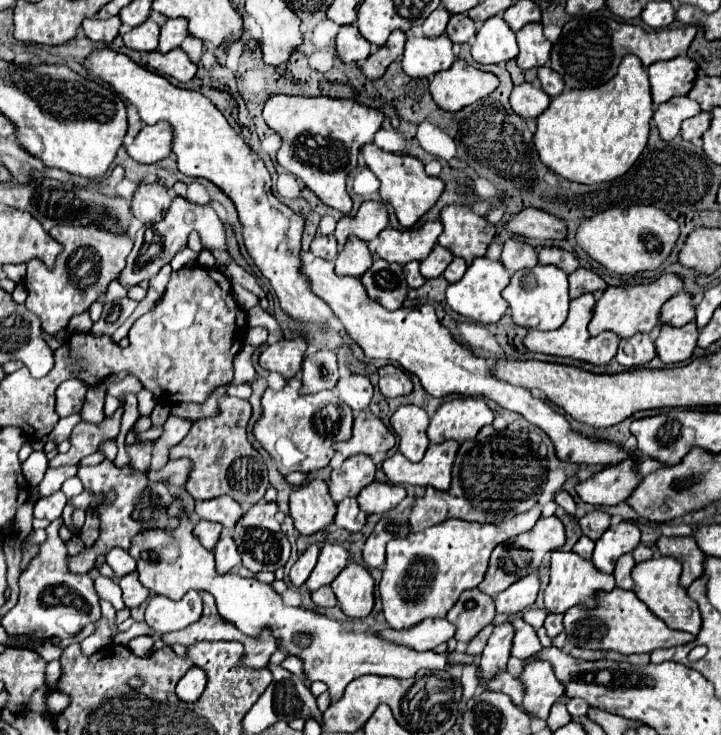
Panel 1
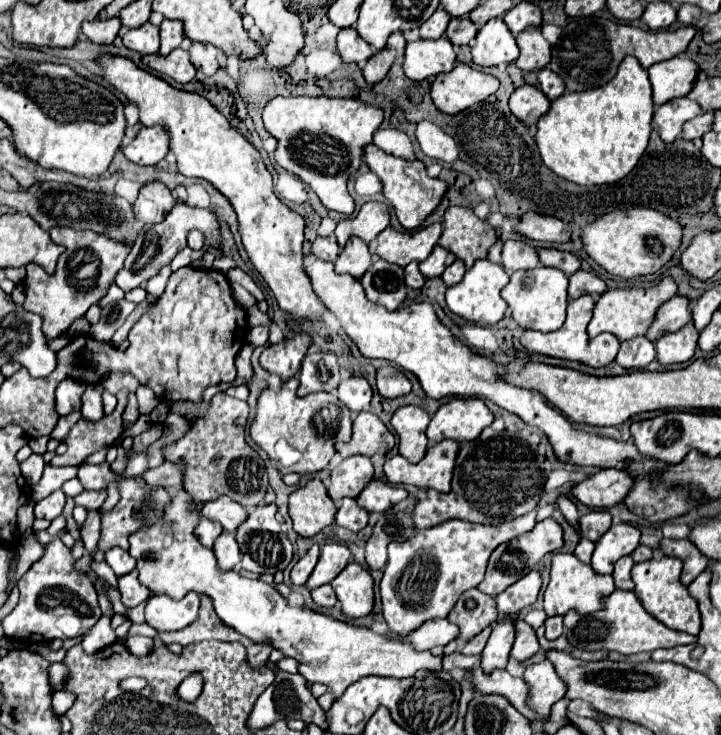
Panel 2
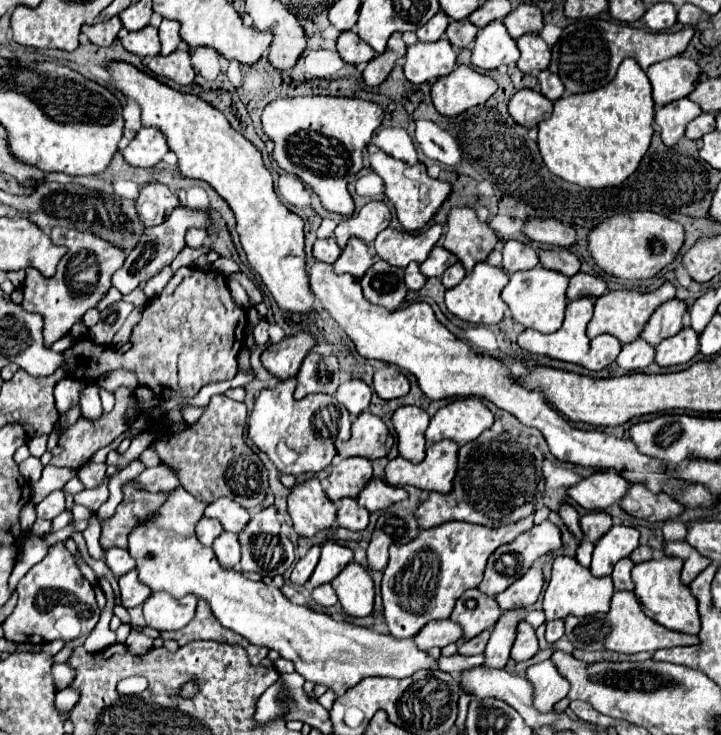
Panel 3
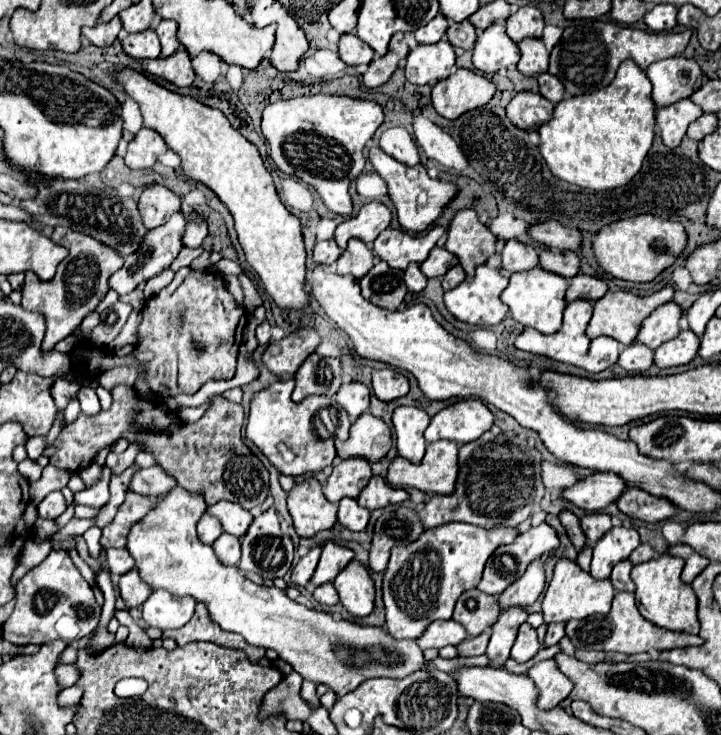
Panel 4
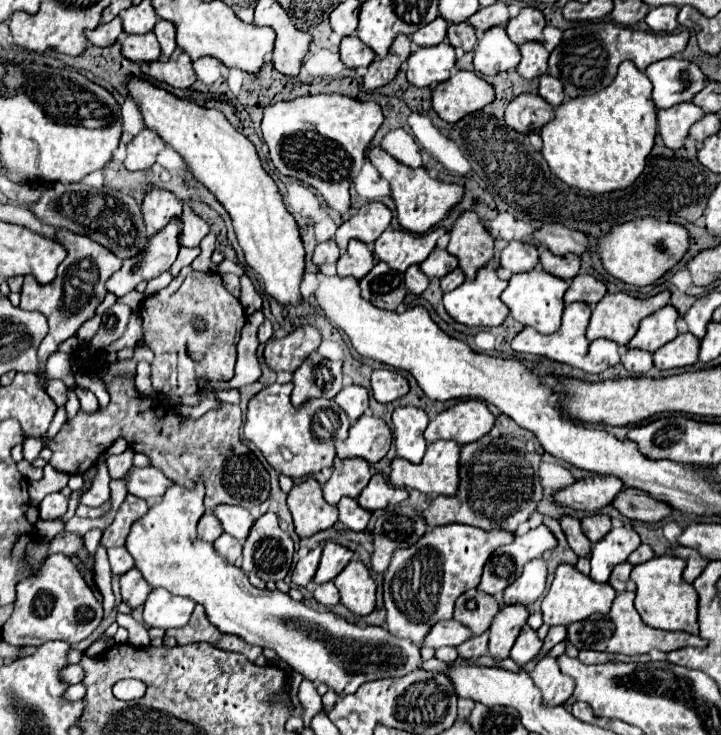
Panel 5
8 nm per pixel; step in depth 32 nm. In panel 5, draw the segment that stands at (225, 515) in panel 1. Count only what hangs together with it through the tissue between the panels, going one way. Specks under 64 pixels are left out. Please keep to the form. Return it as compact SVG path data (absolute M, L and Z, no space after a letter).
M226 504L218 506L214 508L214 516L220 520L224 532L238 540L246 540L254 524L254 516L248 510L236 508L236 506L226 506Z

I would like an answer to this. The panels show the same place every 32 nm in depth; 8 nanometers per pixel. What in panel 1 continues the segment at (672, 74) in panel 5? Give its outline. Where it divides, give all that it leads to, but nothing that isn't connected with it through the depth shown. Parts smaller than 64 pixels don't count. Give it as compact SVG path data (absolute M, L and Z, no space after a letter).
M676 56L666 62L654 62L648 66L652 100L654 104L662 104L672 96L684 96L690 92L696 78L696 62L688 56Z

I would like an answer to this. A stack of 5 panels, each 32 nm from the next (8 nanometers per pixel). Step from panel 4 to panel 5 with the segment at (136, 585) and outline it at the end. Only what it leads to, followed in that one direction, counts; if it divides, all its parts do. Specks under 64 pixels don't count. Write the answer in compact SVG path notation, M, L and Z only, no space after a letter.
M138 568L128 570L126 574L120 576L120 592L122 592L122 600L132 606L138 608L144 604L144 600L148 598L152 586L140 576Z

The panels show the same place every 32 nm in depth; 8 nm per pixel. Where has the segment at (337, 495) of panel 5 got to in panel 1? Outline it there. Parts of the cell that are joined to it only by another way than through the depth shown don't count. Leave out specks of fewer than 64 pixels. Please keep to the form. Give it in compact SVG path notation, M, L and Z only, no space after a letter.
M356 454L344 460L344 464L332 470L330 476L330 496L334 502L340 502L346 496L356 498L364 486L374 480L376 466L370 456Z

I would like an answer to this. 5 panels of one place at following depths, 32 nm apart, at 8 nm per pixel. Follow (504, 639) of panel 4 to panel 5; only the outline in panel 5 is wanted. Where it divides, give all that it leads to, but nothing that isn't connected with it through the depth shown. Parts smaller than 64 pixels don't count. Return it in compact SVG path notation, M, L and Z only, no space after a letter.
M522 604L502 606L500 612L496 614L496 620L492 620L492 626L490 626L488 652L494 658L506 658L522 630L522 626L526 624L526 620L528 620L526 606L522 606Z

